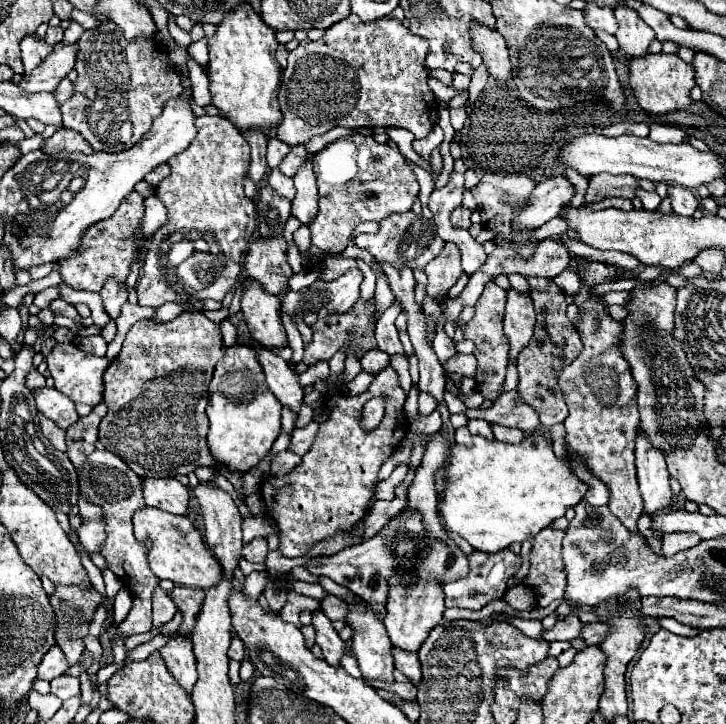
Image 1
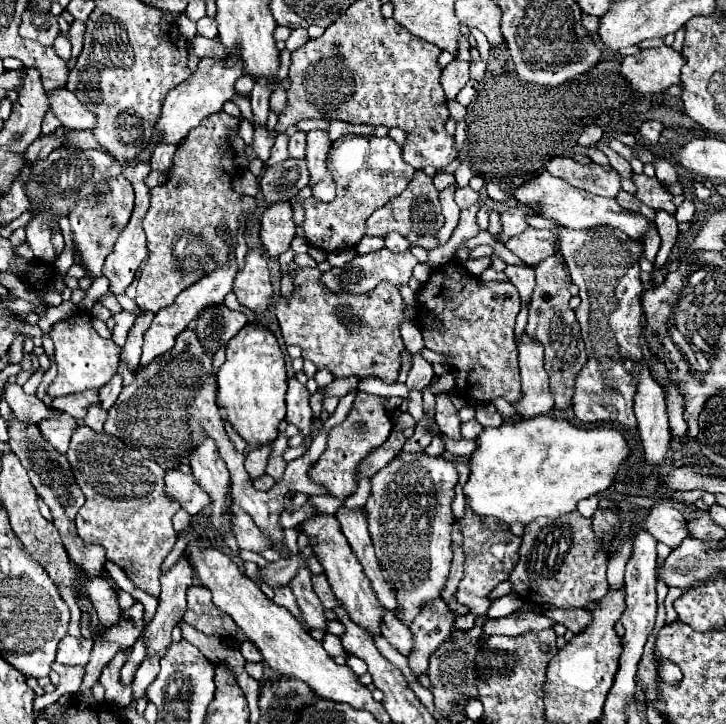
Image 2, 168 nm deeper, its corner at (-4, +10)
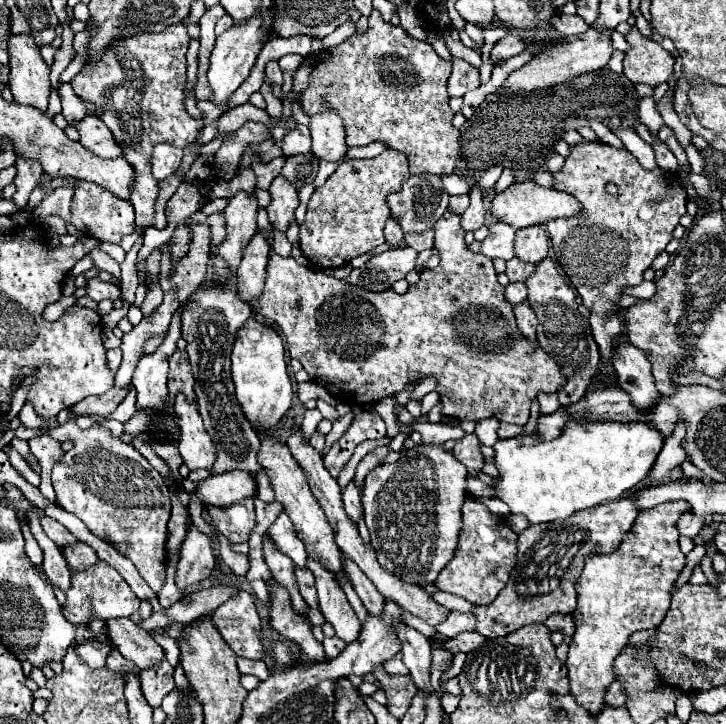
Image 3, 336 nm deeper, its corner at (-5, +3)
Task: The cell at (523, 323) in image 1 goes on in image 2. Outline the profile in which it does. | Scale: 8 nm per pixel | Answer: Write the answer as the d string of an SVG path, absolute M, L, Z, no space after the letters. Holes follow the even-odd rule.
M507 266L507 268L505 268L505 274L507 274L509 282L519 290L521 304L529 304L531 292L533 292L533 288L535 288L533 268L529 268L529 266Z

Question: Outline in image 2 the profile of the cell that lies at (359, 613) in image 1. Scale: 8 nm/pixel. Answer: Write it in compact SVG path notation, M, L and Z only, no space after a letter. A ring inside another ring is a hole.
M317 514L303 524L303 532L311 538L313 552L319 558L321 566L325 568L327 580L329 580L339 604L343 604L343 608L347 610L349 618L355 624L359 624L363 630L367 630L371 636L381 636L385 608L383 608L383 604L379 604L379 598L375 596L375 592L371 592L371 582L367 580L367 576L363 576L363 568L361 568L357 556L351 552L351 546L347 544L347 538L343 536L335 516Z

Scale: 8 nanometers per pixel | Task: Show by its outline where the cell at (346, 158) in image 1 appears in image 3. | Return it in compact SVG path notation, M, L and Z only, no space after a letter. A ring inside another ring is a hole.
M386 149L374 159L342 161L328 181L310 197L304 223L300 225L300 249L304 257L322 269L336 269L382 245L386 241L384 223L390 215L386 195L399 191L408 177L408 159L394 149Z

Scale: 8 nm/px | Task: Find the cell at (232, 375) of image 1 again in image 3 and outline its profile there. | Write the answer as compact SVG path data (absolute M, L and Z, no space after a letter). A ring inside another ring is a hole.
M252 317L246 319L244 327L240 327L236 335L232 349L232 379L236 385L236 399L242 405L244 415L254 425L254 429L274 429L284 417L284 413L290 409L292 383L286 371L282 339L272 327Z

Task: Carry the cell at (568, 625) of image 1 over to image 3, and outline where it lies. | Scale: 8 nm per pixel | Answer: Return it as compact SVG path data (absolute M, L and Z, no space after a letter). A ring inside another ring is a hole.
M470 631L470 633L460 633L460 635L456 635L454 639L442 643L440 647L456 655L456 653L460 653L460 651L462 651L462 653L468 653L468 651L480 647L484 641L486 641L486 639L480 637L476 631Z

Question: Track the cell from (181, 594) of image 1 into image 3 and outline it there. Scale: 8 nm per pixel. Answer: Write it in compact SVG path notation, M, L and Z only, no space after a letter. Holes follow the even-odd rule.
M238 591L212 613L212 621L218 627L224 641L238 657L266 659L268 649L262 639L262 623L254 605L254 597L246 591Z

